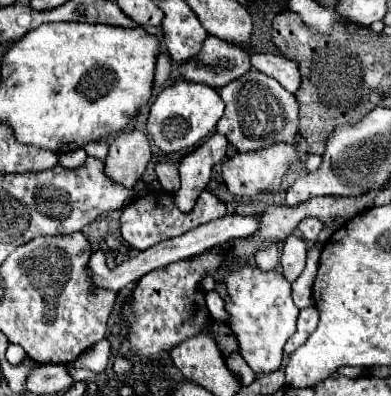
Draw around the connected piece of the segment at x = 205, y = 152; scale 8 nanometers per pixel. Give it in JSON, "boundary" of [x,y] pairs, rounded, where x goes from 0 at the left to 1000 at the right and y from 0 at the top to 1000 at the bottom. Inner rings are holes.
{"boundary":[[[547,336],[506,376],[481,386],[460,407],[455,432],[460,432],[465,467],[450,487],[435,487],[435,492],[445,503],[445,518],[465,538],[491,533],[506,487],[517,487],[542,452],[547,417],[578,396],[578,376],[583,376],[583,356],[563,336]]]}

